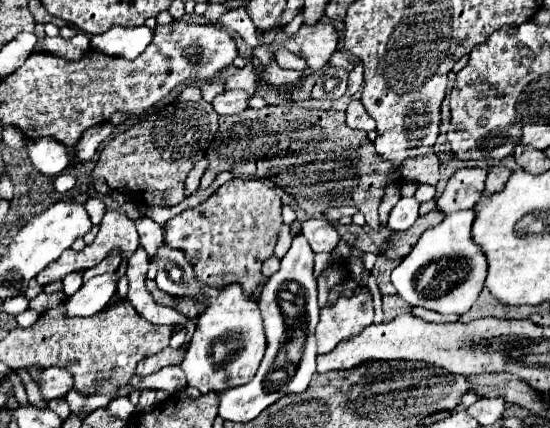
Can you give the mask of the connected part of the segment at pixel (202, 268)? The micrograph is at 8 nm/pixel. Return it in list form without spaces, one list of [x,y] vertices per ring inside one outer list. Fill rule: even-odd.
[[[235,176],[227,180],[205,202],[195,208],[183,210],[175,218],[167,220],[163,228],[151,218],[135,220],[149,262],[157,254],[157,248],[163,244],[165,230],[165,246],[185,252],[185,258],[191,262],[199,280],[215,288],[237,282],[243,286],[245,294],[253,294],[263,280],[261,264],[269,256],[273,256],[281,224],[281,198],[277,196],[277,192],[265,186],[261,180],[247,176]]]

